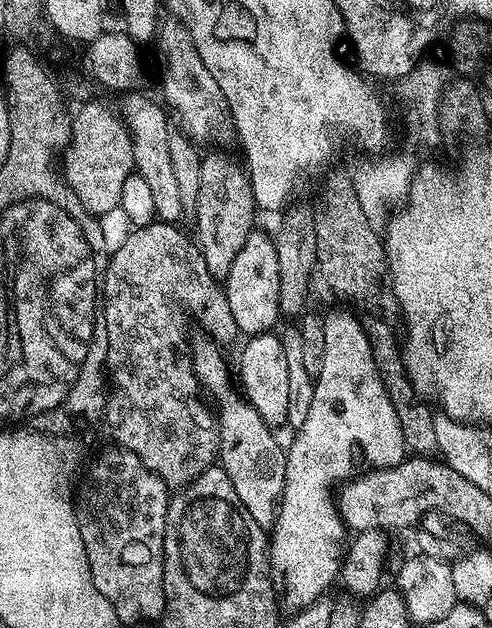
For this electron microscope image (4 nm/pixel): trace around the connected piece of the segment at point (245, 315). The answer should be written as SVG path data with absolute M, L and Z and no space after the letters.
M252 230L249 238L245 238L245 246L237 250L237 258L233 258L233 270L225 281L227 305L231 311L231 324L247 332L253 337L259 332L272 331L279 320L281 309L281 257L276 241L262 230Z

